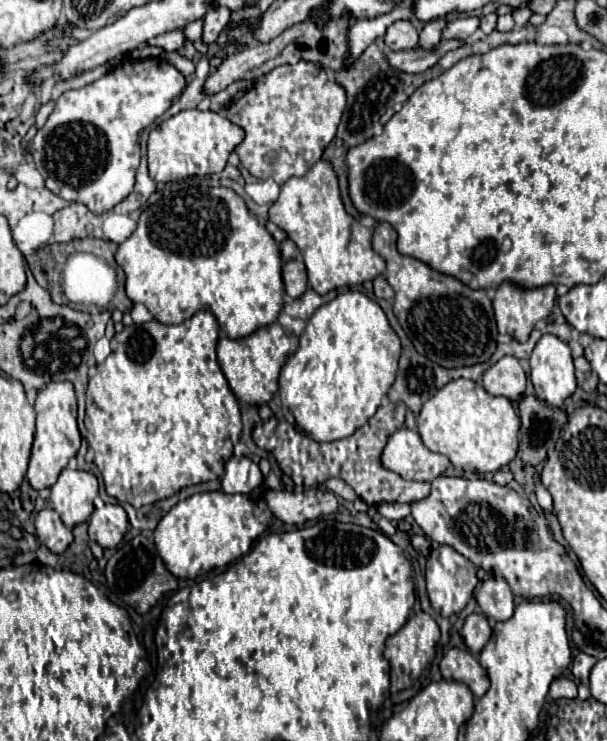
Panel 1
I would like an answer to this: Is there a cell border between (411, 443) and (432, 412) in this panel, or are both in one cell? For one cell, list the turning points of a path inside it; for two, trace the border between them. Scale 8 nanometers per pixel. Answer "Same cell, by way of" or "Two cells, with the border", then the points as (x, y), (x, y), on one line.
Two cells, with the border (417, 428), (425, 447), (435, 453), (446, 455), (451, 465)

